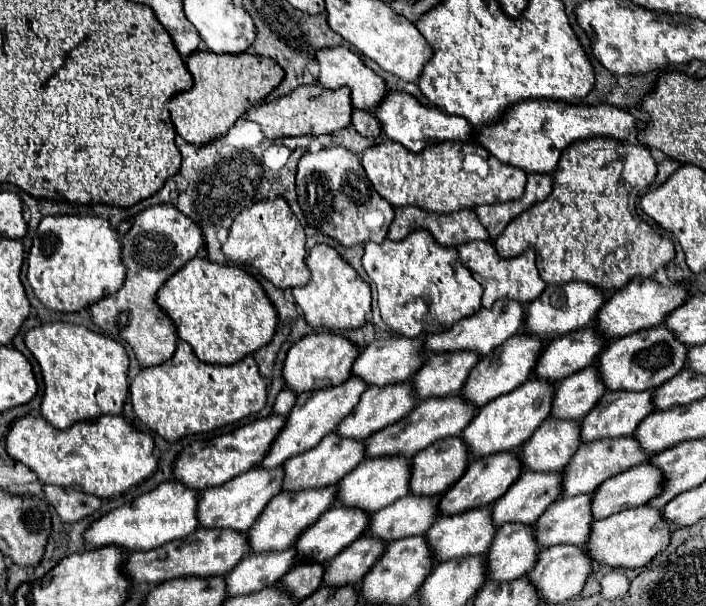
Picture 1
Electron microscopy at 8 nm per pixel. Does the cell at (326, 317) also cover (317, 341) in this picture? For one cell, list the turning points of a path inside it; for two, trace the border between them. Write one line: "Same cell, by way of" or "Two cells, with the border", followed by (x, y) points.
Two cells, with the border (316, 330), (338, 332)

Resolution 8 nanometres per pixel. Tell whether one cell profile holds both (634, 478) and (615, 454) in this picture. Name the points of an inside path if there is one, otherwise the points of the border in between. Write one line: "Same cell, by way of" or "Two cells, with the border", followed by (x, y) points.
Two cells, with the border (593, 493), (606, 480), (621, 474), (624, 470), (650, 463)

